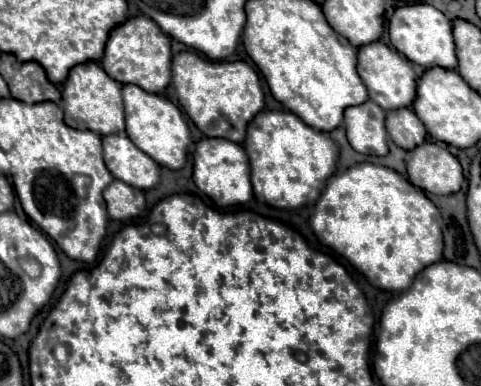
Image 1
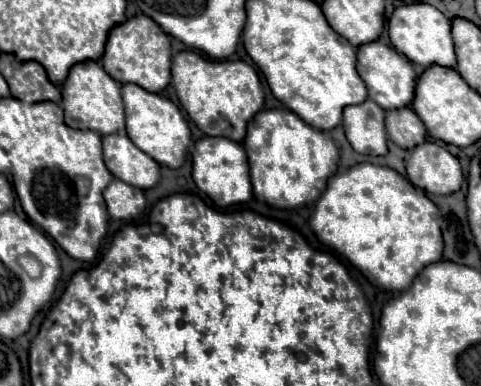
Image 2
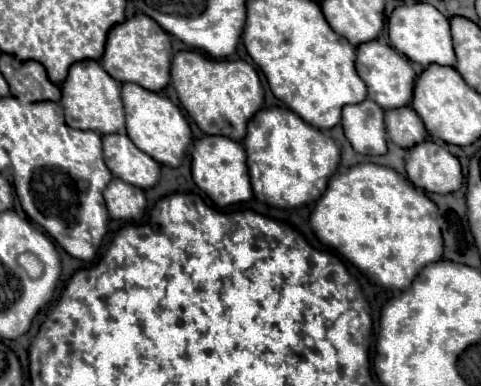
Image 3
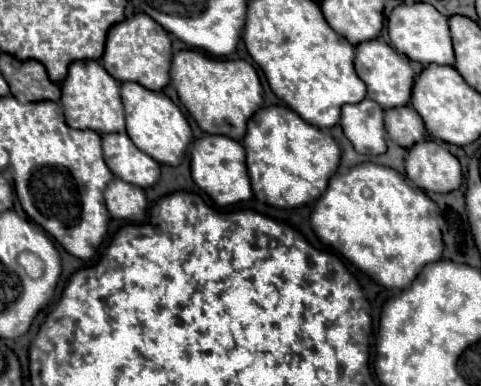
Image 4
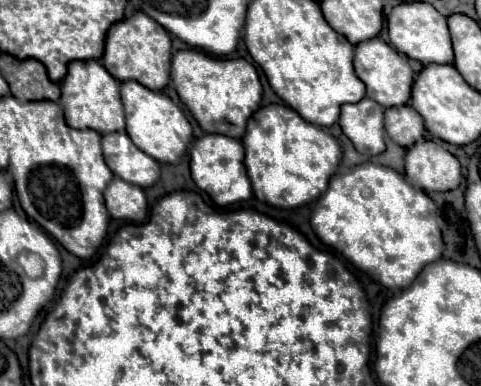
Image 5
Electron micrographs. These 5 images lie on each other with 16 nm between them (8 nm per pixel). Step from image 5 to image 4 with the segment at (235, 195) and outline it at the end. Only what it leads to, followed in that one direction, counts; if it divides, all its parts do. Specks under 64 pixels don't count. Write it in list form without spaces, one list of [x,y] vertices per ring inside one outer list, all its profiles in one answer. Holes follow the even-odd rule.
[[[206,134],[204,138],[194,142],[190,170],[196,186],[204,190],[218,206],[230,206],[236,202],[244,202],[252,196],[252,188],[246,164],[244,164],[244,146],[238,140],[220,134]]]

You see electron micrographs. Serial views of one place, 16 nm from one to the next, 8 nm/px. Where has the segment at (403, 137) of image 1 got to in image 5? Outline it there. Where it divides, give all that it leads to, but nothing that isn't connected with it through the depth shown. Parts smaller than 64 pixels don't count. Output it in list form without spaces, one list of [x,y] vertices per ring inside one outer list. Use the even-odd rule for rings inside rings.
[[[410,104],[392,106],[384,110],[384,128],[396,144],[408,148],[422,138],[424,120]]]

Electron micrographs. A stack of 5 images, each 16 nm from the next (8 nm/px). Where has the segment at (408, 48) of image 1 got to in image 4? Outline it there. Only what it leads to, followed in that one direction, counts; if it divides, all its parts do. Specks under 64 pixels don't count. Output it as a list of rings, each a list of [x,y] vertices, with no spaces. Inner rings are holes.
[[[404,2],[392,10],[388,16],[388,34],[392,46],[406,54],[410,60],[420,62],[422,66],[428,66],[432,62],[436,64],[454,64],[454,52],[452,52],[452,40],[448,30],[448,18],[442,16],[432,4],[426,2]]]

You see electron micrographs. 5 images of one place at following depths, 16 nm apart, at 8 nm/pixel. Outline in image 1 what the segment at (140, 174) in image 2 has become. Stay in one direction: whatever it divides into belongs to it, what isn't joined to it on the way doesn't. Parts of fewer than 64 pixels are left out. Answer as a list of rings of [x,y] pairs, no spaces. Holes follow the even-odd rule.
[[[102,136],[104,162],[114,178],[124,180],[140,190],[150,190],[160,180],[160,166],[142,150],[138,150],[128,136]]]

